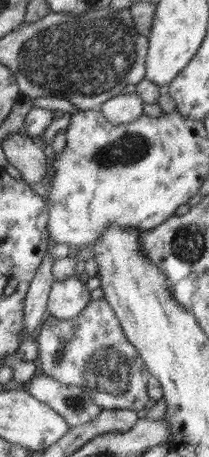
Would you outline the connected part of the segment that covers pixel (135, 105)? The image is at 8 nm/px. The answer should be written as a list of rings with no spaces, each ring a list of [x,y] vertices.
[[[134,92],[119,94],[102,103],[99,110],[111,124],[127,124],[143,115],[144,101]]]

